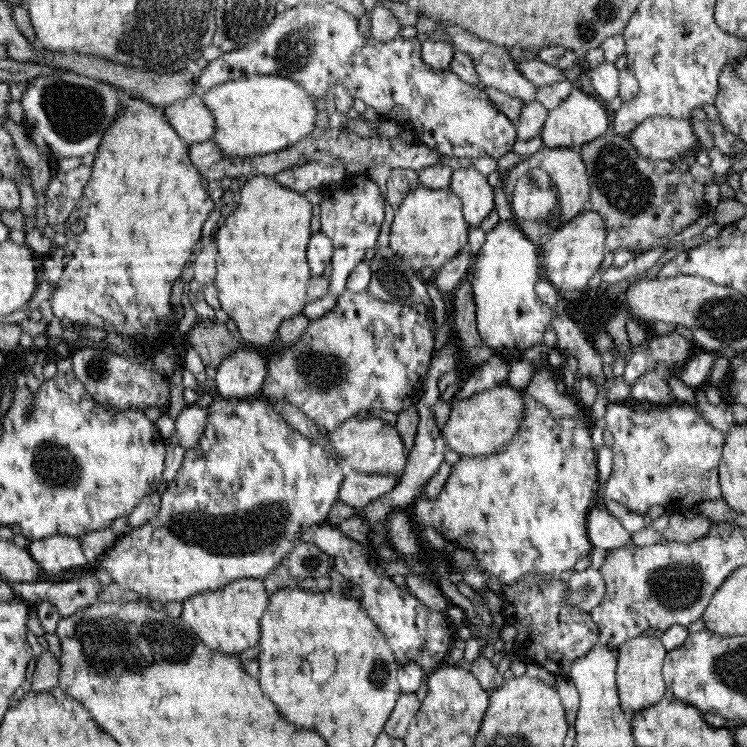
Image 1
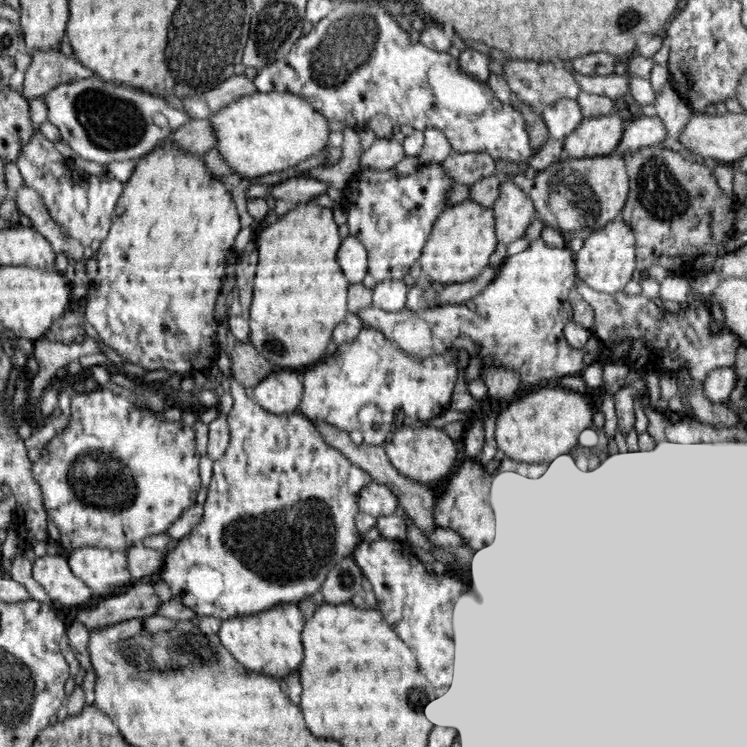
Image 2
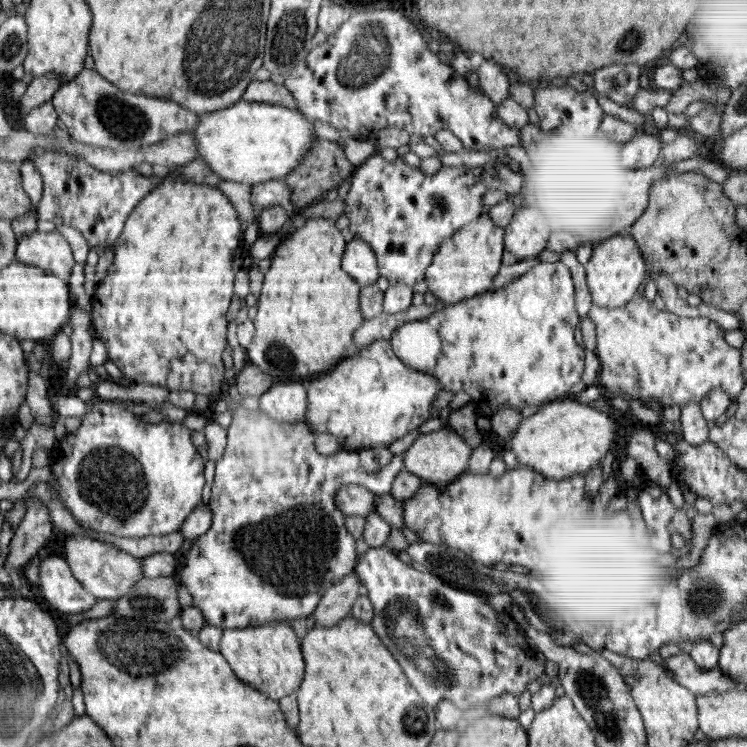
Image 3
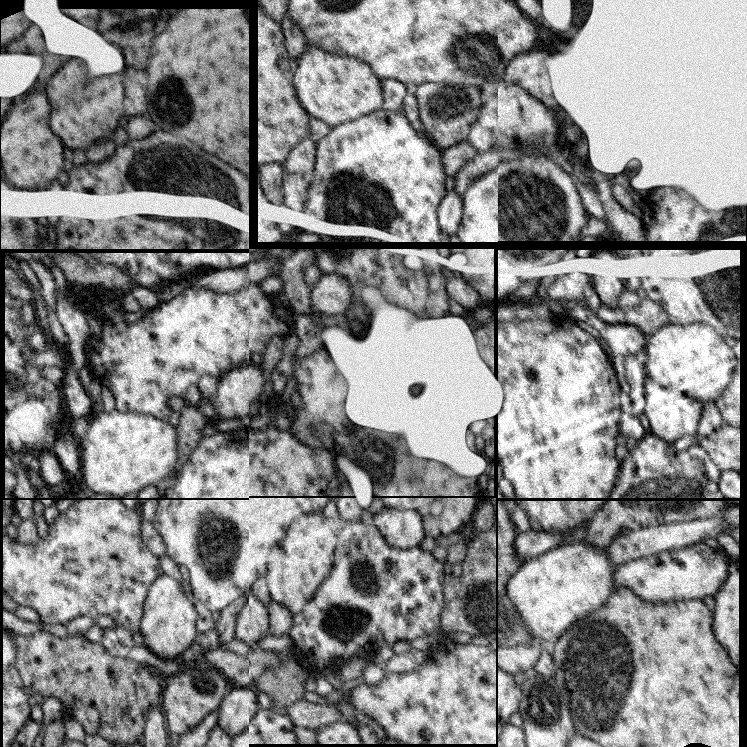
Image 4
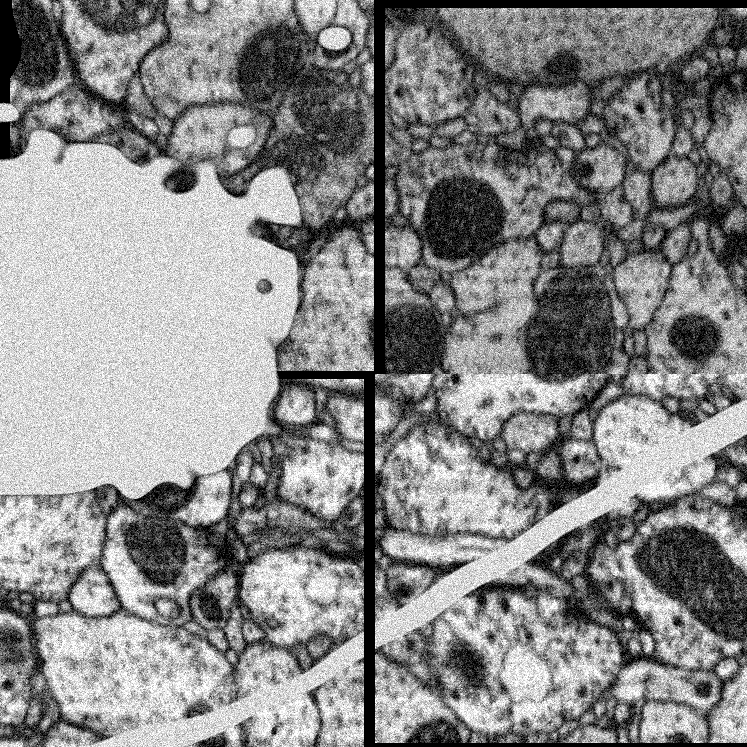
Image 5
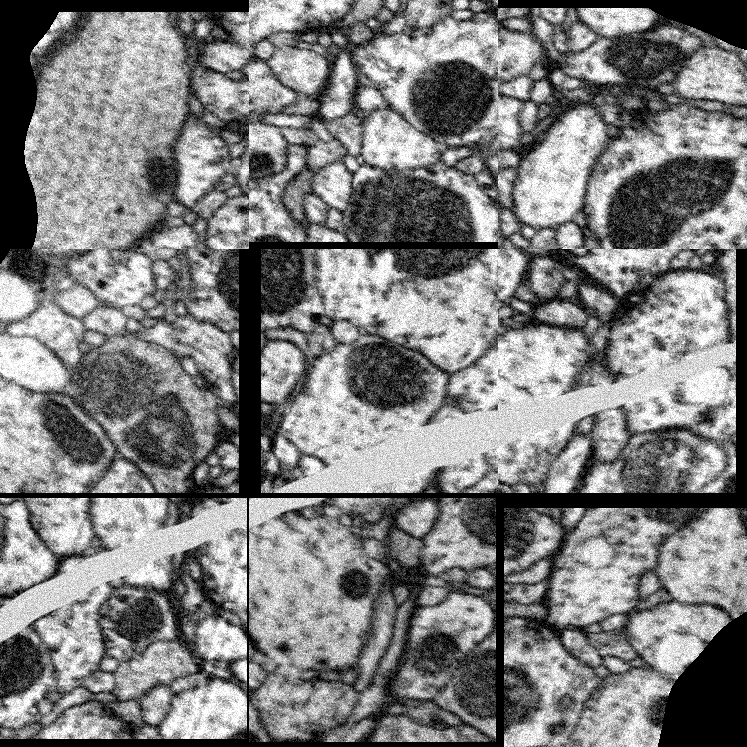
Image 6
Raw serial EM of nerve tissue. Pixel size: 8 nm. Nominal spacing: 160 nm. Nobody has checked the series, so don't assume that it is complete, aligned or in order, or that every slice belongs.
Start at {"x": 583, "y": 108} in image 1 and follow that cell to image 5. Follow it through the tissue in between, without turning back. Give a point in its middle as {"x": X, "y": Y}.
{"x": 600, "y": 170}

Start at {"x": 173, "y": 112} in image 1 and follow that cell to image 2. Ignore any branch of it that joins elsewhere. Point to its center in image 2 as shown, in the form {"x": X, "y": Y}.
{"x": 198, "y": 137}

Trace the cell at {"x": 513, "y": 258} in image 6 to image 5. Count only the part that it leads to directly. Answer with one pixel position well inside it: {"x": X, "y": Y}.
{"x": 529, "y": 433}

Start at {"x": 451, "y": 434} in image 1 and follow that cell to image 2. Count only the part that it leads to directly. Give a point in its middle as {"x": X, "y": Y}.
{"x": 543, "y": 427}

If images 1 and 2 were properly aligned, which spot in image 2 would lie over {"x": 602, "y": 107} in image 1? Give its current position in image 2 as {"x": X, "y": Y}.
{"x": 632, "y": 115}

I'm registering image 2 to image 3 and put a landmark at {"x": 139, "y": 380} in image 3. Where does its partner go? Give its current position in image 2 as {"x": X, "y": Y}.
{"x": 135, "y": 377}

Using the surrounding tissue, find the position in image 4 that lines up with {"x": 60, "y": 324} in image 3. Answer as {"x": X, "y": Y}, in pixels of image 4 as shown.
{"x": 645, "y": 353}

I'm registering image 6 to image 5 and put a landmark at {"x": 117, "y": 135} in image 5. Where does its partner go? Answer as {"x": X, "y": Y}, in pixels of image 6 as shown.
{"x": 102, "y": 611}

